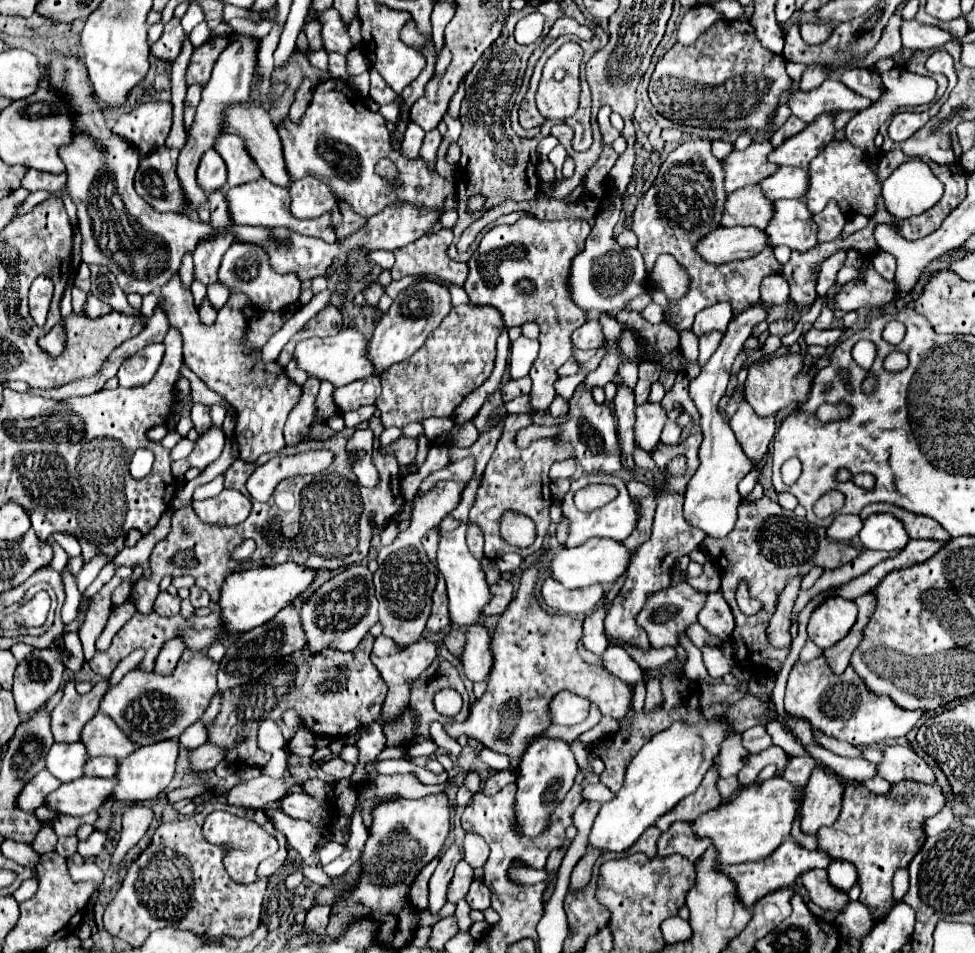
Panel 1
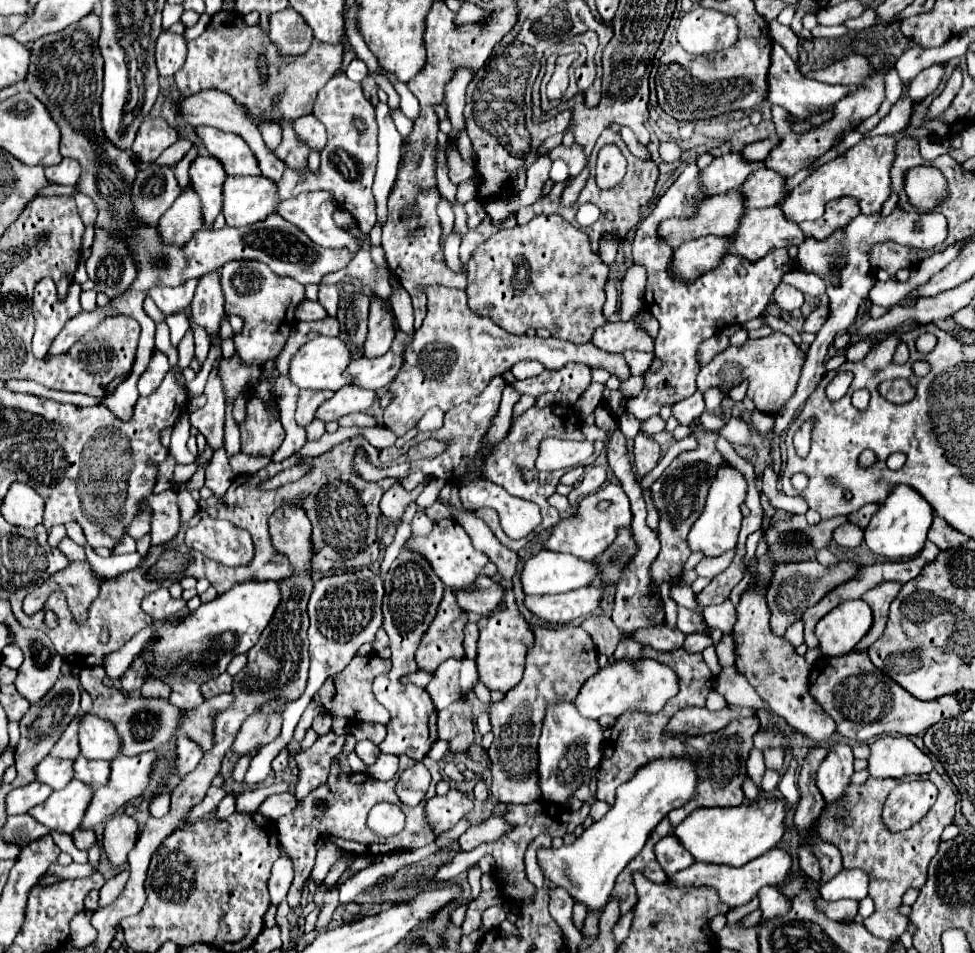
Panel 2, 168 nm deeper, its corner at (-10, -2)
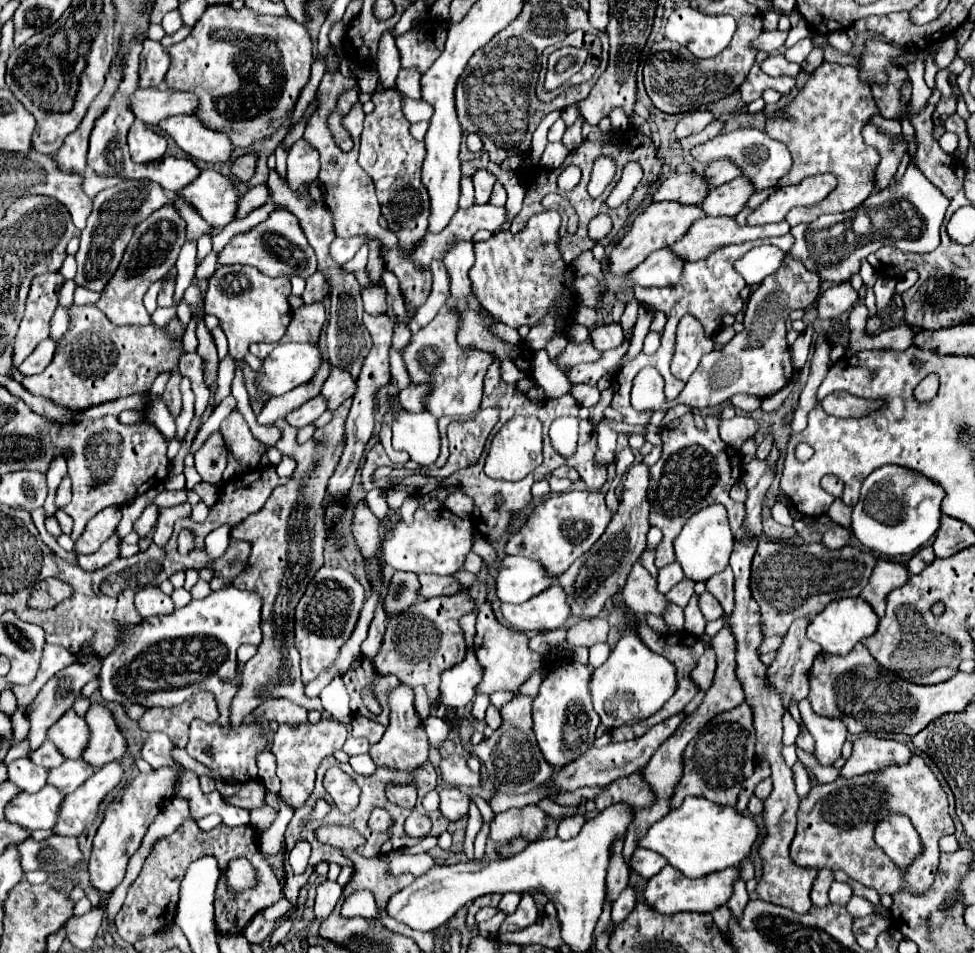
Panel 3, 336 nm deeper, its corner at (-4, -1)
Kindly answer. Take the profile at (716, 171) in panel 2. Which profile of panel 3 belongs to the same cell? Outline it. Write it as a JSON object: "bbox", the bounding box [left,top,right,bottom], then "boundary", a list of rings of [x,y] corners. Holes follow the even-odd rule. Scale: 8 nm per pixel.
{"bbox":[652,173,710,205],"boundary":[[[674,173],[660,183],[660,187],[652,195],[652,201],[678,201],[682,205],[700,205],[708,189],[710,185],[706,185],[706,181],[702,181],[698,173]]]}

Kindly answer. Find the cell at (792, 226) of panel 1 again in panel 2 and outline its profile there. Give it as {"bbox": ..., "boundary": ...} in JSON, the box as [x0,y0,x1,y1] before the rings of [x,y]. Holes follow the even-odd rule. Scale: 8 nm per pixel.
{"bbox":[730,206,806,260],"boundary":[[[780,206],[746,210],[742,226],[734,236],[736,244],[730,248],[730,254],[738,254],[748,260],[758,260],[774,248],[800,246],[806,240],[800,226],[788,220]]]}

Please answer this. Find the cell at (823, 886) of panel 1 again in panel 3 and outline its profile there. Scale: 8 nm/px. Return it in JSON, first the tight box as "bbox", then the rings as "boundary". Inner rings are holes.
{"bbox":[790,755,954,895],"boundary":[[[914,755],[906,765],[892,765],[886,767],[882,771],[874,771],[874,773],[866,773],[860,777],[852,777],[852,779],[842,779],[838,777],[832,783],[826,785],[812,785],[812,791],[806,799],[800,801],[800,809],[796,813],[798,817],[798,829],[796,835],[792,839],[790,845],[790,857],[804,867],[814,867],[814,869],[842,869],[848,877],[852,877],[854,881],[860,881],[868,887],[874,887],[880,895],[884,893],[896,893],[898,889],[902,889],[904,885],[908,889],[912,889],[912,893],[922,893],[924,889],[928,889],[928,885],[934,881],[934,873],[936,873],[936,861],[938,861],[938,841],[944,835],[952,835],[954,833],[954,821],[948,813],[948,799],[944,789],[940,787],[936,775],[932,773],[932,769],[924,763],[924,759],[920,755]],[[906,785],[912,785],[912,825],[916,827],[922,843],[924,843],[924,853],[920,859],[916,859],[904,875],[900,875],[900,869],[896,867],[895,863],[876,845],[874,841],[874,829],[878,825],[878,821],[888,815],[888,813],[900,813],[902,809],[902,801],[910,797],[910,791]]]}

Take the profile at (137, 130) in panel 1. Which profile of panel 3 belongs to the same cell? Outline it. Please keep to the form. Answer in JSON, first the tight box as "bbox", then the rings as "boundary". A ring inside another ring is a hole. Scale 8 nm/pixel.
{"bbox":[128,121,166,163],"boundary":[[[134,121],[128,131],[128,147],[134,163],[150,163],[164,157],[166,139],[156,135],[150,127],[140,125],[140,121]]]}

